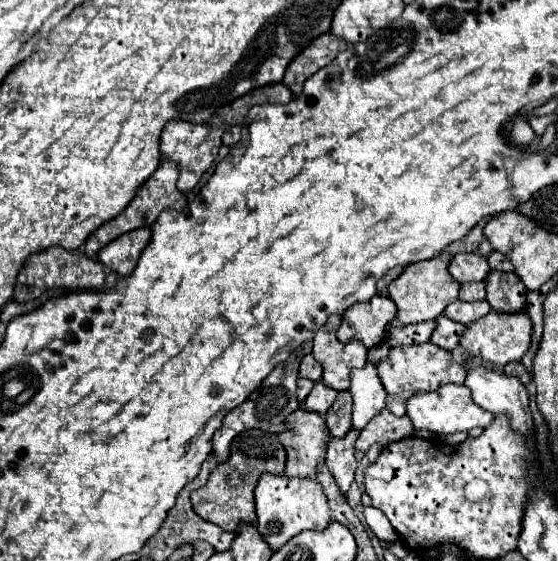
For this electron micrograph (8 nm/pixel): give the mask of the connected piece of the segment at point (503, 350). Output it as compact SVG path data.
M491 311L489 315L485 315L485 319L479 319L477 323L469 325L461 335L461 347L467 349L471 355L481 357L483 363L489 367L505 367L507 363L521 361L529 349L529 341L531 341L531 321L527 313L507 315Z

